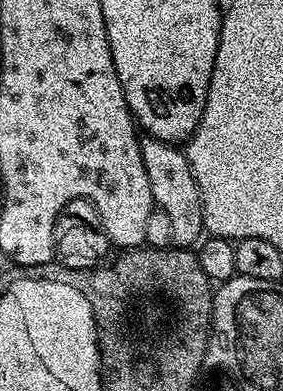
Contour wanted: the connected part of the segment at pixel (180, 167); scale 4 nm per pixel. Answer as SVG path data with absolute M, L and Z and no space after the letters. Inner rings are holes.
M151 135L140 137L140 150L153 202L169 216L173 233L172 245L175 248L191 248L203 236L205 228L201 193L198 191L197 181L188 163L187 152L179 144L163 141Z

